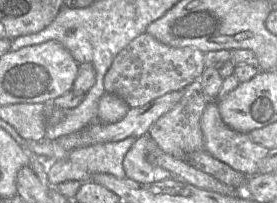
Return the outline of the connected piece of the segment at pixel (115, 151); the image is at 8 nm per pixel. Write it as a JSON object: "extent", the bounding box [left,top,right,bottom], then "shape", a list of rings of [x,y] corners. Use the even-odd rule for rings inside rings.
{"extent":[47,138,136,187],"shape":[[[136,138],[78,147],[64,159],[50,161],[47,178],[51,187],[68,180],[90,181],[94,174],[107,173],[118,179],[126,177],[123,159]]]}

